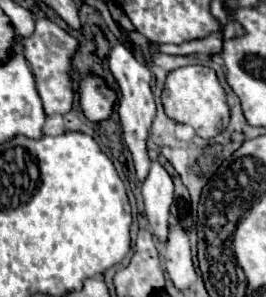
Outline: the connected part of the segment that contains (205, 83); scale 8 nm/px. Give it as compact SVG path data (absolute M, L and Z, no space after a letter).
M188 65L168 73L164 89L162 89L162 103L166 115L176 123L186 123L196 129L196 135L202 139L212 139L228 127L230 109L226 105L226 93L216 77L216 71L204 65Z

